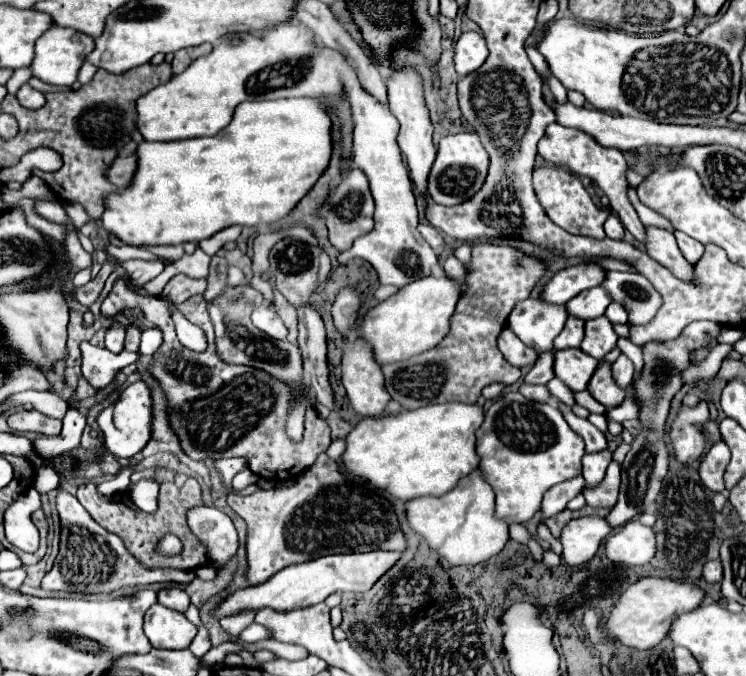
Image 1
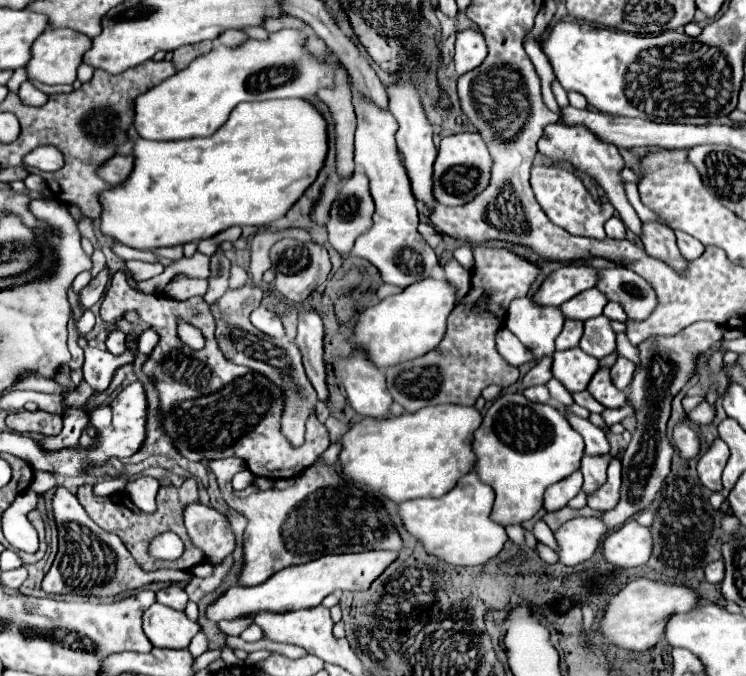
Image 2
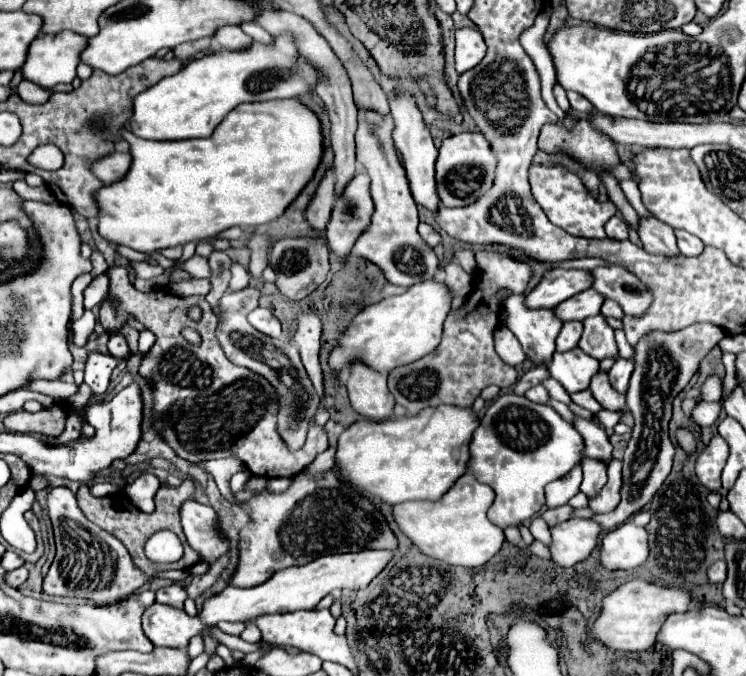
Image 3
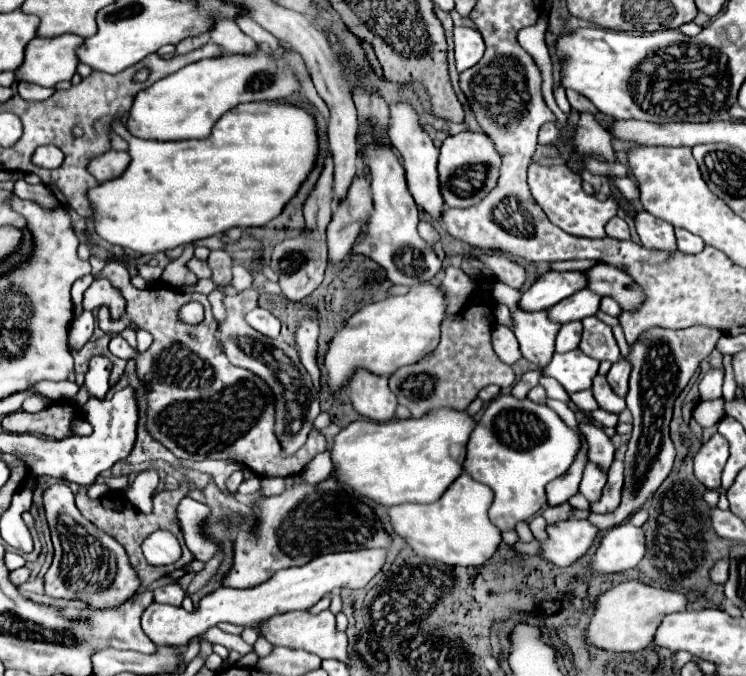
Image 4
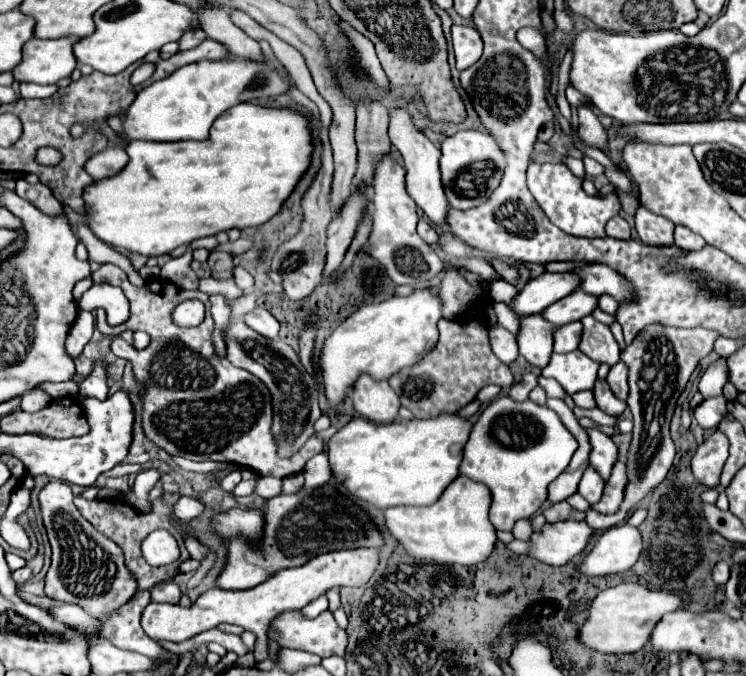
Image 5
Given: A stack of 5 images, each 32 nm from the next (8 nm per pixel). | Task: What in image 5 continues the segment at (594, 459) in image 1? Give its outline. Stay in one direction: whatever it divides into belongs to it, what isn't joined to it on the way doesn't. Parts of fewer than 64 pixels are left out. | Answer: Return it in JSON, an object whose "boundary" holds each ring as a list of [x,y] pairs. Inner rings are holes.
{"boundary":[[[588,466],[586,472],[584,472],[584,476],[582,476],[582,482],[580,482],[578,492],[590,502],[590,506],[594,506],[594,504],[600,500],[602,490],[604,490],[604,480],[602,480],[602,476],[600,476],[592,466]]]}

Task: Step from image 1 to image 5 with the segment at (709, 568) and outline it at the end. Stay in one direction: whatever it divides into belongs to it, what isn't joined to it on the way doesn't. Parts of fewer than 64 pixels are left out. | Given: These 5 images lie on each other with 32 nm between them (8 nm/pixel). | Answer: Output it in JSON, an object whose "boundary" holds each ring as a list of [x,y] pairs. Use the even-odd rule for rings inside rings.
{"boundary":[[[728,560],[718,562],[718,564],[714,566],[714,570],[712,570],[712,578],[714,578],[714,582],[716,582],[718,586],[724,586],[724,584],[728,582],[728,572],[730,572],[730,564],[728,564]]]}

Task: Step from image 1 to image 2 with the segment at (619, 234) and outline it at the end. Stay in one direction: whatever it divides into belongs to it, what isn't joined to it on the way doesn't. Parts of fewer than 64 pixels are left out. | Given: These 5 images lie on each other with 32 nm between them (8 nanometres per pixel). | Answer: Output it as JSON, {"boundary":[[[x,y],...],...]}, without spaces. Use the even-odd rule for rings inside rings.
{"boundary":[[[612,216],[612,218],[606,222],[606,236],[608,236],[608,238],[626,238],[626,228],[624,228],[624,224],[620,222],[618,216]]]}

